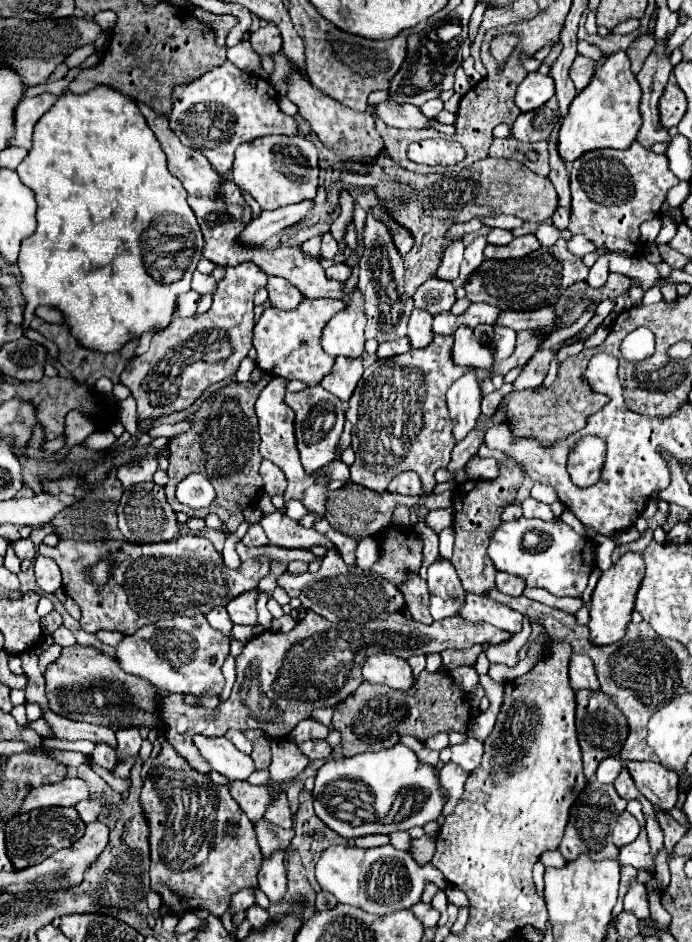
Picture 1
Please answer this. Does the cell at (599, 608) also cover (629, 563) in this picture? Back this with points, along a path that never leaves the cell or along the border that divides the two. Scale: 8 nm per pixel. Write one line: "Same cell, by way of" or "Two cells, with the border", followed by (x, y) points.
Same cell, by way of (598, 603), (609, 590)

